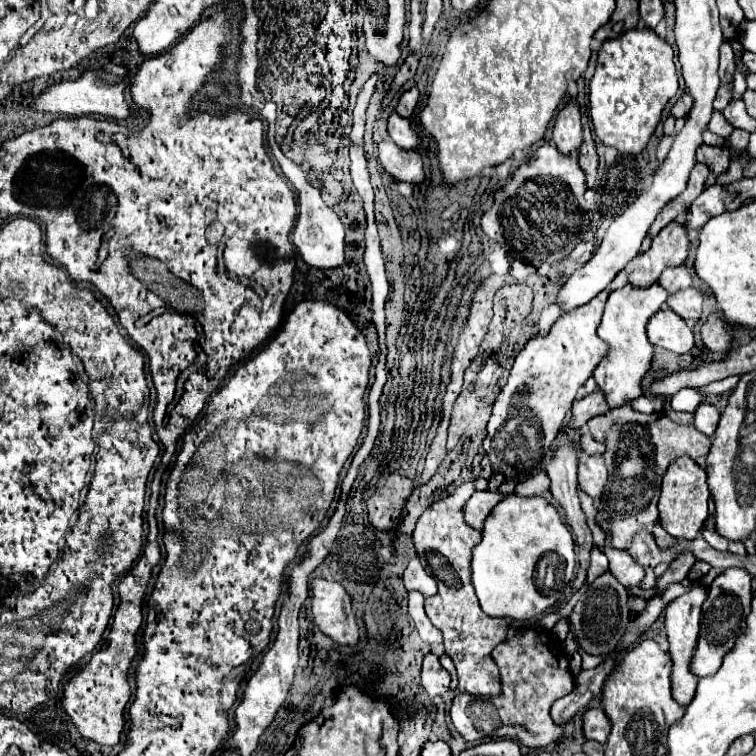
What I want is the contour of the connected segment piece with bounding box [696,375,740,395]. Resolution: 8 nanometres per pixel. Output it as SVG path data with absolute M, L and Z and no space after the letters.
M737 375L729 376L723 380L713 382L708 386L696 388L696 390L702 392L703 394L708 394L708 395L723 394L727 391L733 390L736 387L739 379L740 377Z

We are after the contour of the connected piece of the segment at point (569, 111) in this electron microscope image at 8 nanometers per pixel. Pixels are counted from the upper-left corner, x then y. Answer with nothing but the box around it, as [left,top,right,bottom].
[552,100,582,152]

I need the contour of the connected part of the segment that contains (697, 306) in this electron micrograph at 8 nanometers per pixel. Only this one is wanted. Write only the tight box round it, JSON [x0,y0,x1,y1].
[666,288,702,324]

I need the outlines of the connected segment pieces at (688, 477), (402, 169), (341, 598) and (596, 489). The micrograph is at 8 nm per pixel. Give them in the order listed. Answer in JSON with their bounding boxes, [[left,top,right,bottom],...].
[[658,456,708,540],[378,140,424,184],[312,576,358,646],[578,454,608,498]]

